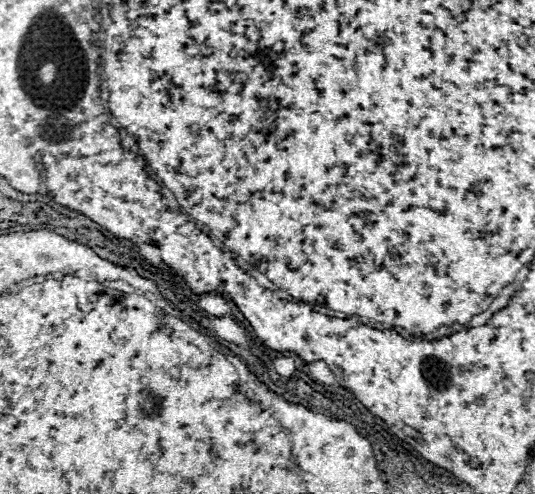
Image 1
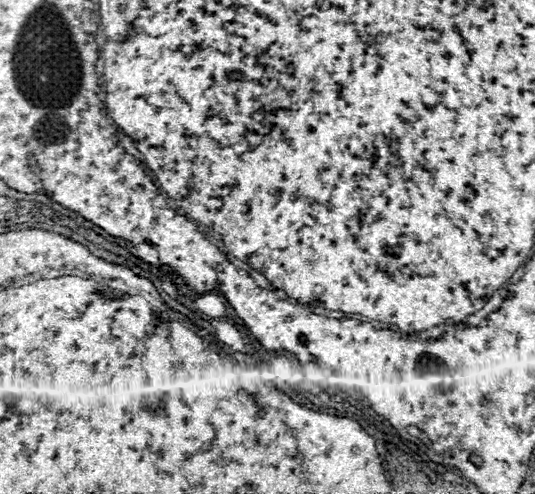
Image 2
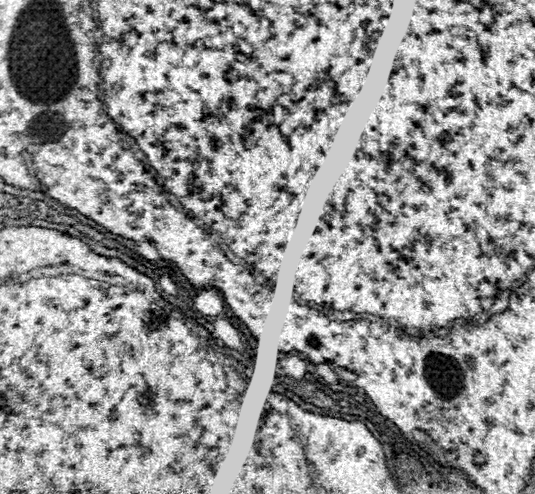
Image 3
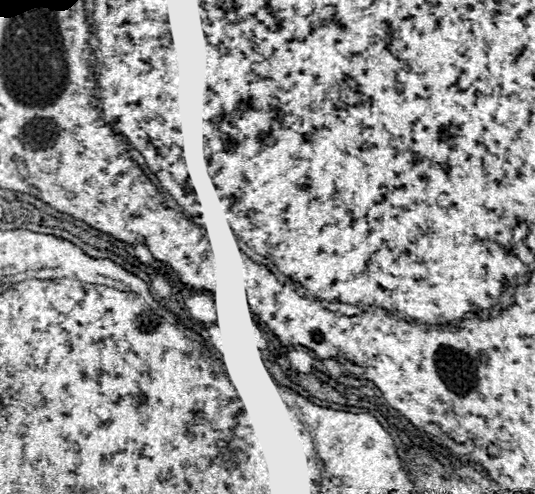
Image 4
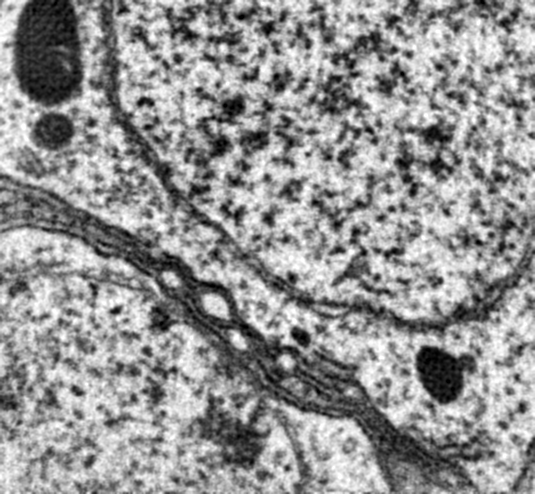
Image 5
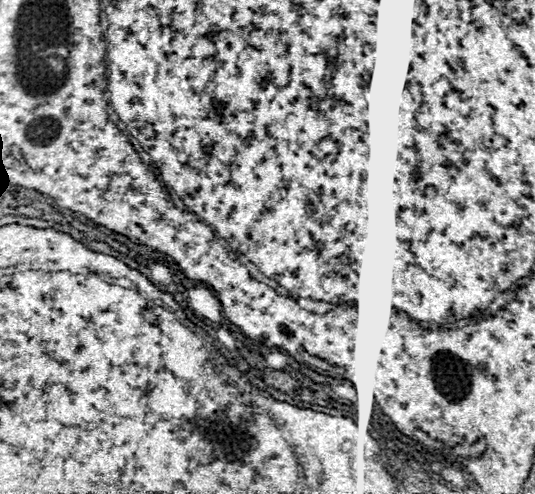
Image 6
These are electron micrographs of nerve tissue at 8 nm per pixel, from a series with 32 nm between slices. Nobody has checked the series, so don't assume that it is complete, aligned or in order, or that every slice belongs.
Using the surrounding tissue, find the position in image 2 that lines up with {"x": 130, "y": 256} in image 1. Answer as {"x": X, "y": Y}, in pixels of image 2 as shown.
{"x": 126, "y": 256}

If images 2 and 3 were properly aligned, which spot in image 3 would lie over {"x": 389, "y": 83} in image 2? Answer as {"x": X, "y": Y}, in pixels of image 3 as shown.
{"x": 403, "y": 86}

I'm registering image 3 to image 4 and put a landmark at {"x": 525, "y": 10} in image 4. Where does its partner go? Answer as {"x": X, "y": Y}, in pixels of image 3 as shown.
{"x": 520, "y": 17}

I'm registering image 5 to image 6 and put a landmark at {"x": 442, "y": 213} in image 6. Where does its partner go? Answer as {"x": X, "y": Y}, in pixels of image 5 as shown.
{"x": 431, "y": 212}

